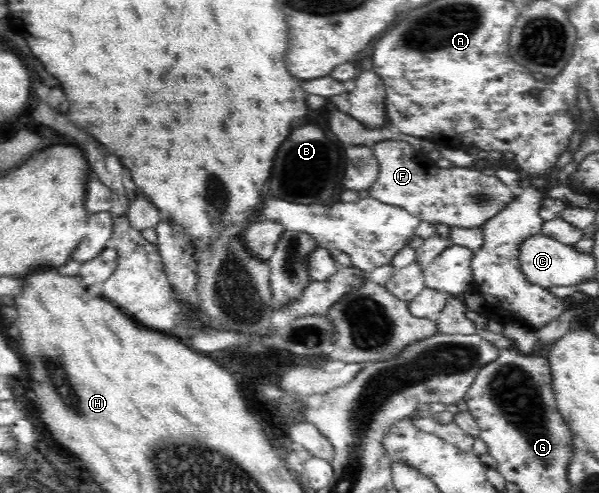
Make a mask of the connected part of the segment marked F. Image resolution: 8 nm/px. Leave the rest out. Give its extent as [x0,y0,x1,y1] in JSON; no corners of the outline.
[367,140,517,228]

